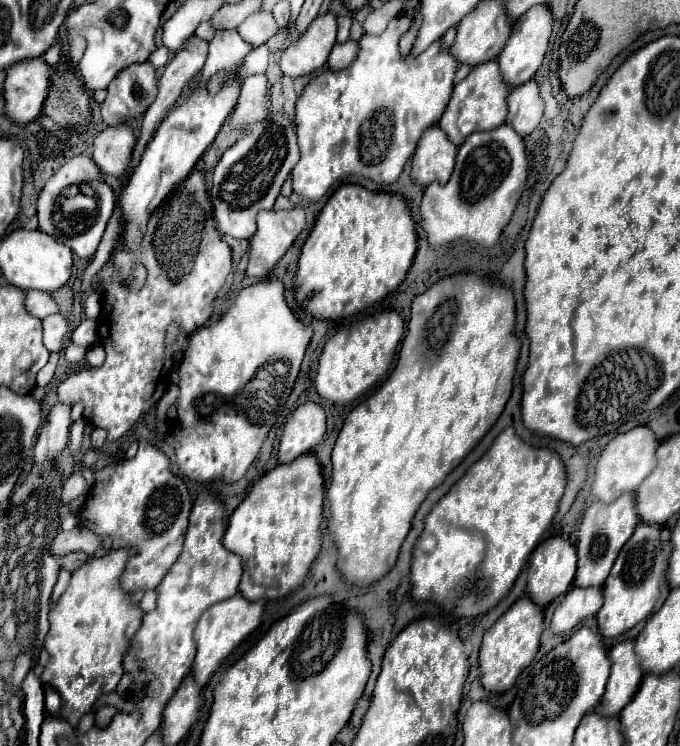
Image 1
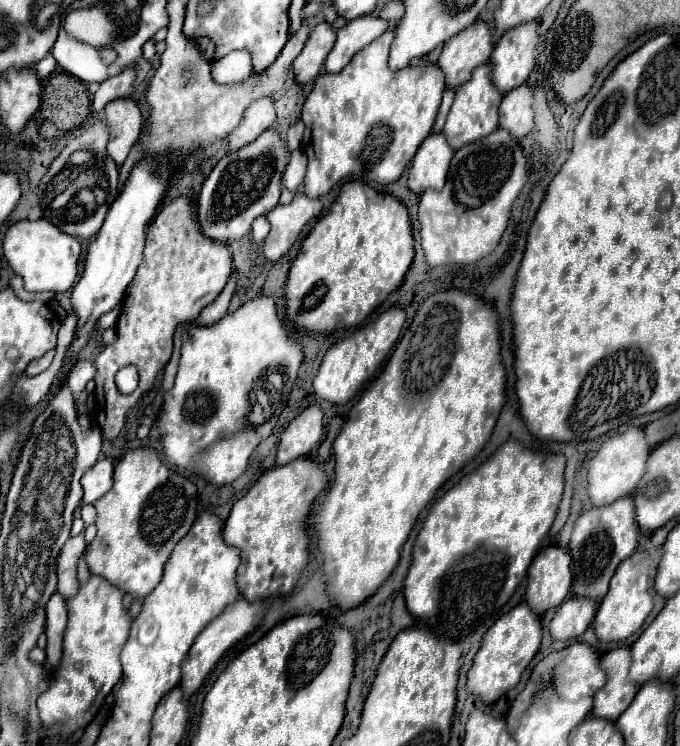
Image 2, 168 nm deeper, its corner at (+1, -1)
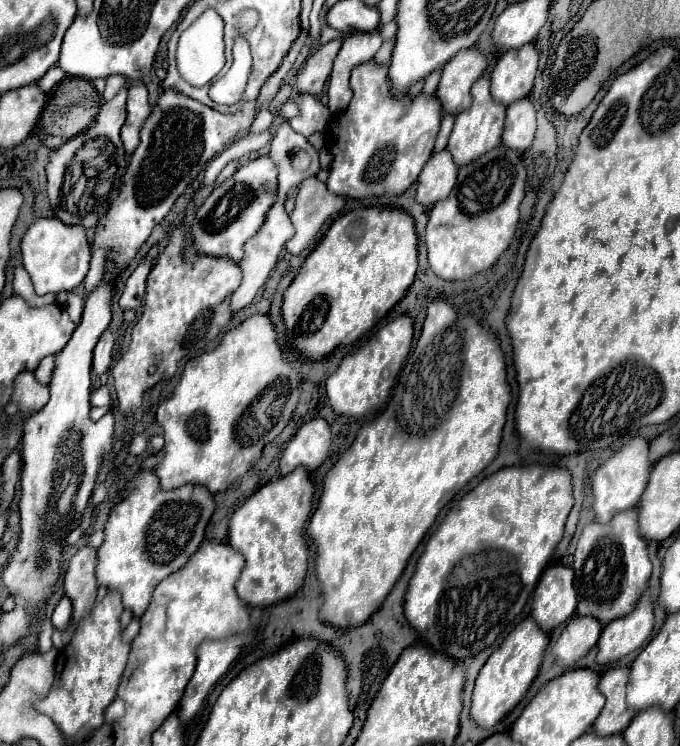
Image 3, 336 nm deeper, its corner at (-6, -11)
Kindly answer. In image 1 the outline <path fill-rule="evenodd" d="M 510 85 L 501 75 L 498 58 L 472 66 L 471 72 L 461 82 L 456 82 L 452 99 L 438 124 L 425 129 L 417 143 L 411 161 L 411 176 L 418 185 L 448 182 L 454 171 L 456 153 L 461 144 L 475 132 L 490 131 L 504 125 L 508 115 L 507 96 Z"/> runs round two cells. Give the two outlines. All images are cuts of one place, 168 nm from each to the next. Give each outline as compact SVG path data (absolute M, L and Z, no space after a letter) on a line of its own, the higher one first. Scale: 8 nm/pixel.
M498 58L472 66L469 75L454 85L452 99L438 122L438 127L459 148L471 134L490 131L490 129L504 125L508 115L507 96L510 90L510 85L505 84L501 75Z
M438 124L425 129L411 161L411 176L418 185L448 182L454 171L458 147Z

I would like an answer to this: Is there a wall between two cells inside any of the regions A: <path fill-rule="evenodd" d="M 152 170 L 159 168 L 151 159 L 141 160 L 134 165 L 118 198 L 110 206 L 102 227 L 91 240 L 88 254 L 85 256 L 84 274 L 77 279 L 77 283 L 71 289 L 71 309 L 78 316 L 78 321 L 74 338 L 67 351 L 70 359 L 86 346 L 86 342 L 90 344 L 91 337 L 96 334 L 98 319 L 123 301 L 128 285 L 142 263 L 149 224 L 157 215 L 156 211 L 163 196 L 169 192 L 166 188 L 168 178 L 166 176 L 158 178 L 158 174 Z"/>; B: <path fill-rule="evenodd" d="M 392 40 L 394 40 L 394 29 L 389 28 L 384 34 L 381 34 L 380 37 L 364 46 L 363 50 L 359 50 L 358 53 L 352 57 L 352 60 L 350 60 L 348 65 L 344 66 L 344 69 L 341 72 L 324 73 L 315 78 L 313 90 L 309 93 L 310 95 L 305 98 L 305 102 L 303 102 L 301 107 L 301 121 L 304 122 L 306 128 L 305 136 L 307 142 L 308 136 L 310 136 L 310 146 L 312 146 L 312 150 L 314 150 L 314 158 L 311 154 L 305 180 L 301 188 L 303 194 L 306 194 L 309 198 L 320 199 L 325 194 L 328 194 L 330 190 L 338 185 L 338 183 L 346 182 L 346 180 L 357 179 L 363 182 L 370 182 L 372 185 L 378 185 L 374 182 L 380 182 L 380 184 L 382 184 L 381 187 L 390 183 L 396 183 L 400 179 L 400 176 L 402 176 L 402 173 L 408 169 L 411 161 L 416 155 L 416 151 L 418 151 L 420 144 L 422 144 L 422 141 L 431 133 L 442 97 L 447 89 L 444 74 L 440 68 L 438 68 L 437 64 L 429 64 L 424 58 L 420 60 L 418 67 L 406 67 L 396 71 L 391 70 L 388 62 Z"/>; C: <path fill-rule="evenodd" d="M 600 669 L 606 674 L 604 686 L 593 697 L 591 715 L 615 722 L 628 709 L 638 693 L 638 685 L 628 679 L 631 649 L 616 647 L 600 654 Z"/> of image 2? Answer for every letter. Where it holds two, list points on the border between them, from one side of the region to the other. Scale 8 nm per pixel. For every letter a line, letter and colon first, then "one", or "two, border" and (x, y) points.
A: one
B: one
C: one

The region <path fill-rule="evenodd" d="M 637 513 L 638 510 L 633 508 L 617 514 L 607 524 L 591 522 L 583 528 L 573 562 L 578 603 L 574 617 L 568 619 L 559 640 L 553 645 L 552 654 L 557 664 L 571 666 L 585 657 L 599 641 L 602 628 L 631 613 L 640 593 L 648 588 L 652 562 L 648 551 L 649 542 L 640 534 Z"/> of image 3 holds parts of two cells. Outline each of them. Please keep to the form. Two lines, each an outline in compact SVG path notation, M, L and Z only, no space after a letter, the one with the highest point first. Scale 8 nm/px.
M633 508L617 514L607 524L591 522L583 528L577 542L573 562L574 586L578 599L575 614L592 616L603 627L631 613L640 593L648 588L648 580L652 575L649 542L640 534L637 513L638 510Z
M576 614L566 624L552 648L555 662L561 666L571 666L585 657L596 646L604 628L596 618Z

